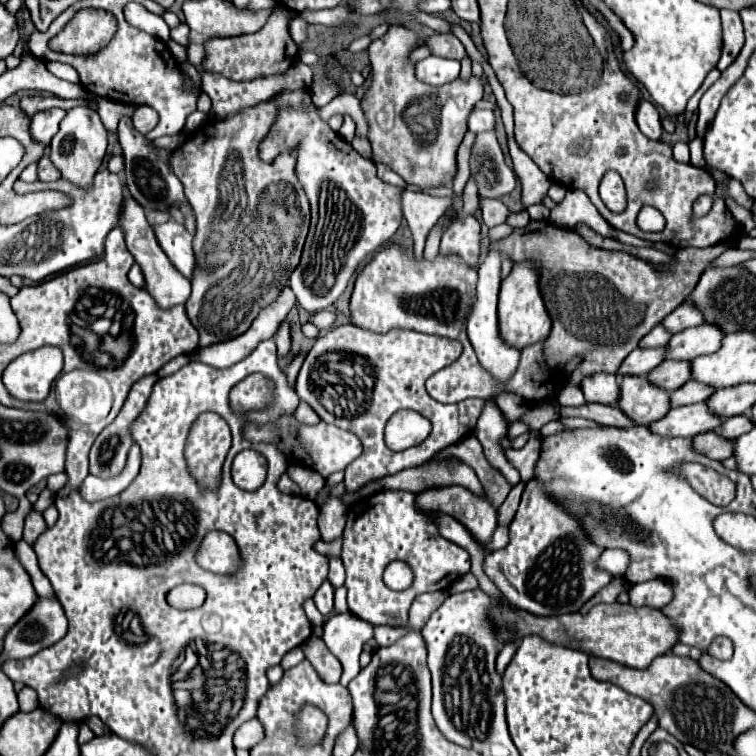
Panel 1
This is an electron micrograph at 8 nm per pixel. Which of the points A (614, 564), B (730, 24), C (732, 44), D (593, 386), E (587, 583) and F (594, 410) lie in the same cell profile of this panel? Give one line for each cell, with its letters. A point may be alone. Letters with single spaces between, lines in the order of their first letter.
A
B C
D
E
F

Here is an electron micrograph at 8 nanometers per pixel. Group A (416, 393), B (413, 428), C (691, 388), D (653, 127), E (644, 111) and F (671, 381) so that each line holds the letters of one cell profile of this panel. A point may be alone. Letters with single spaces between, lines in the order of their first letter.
A
B
C
D E
F

